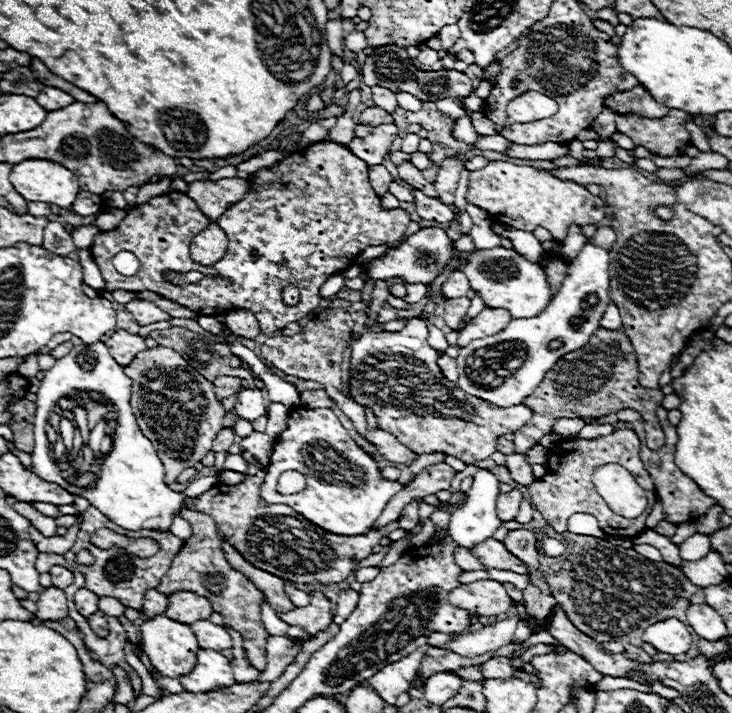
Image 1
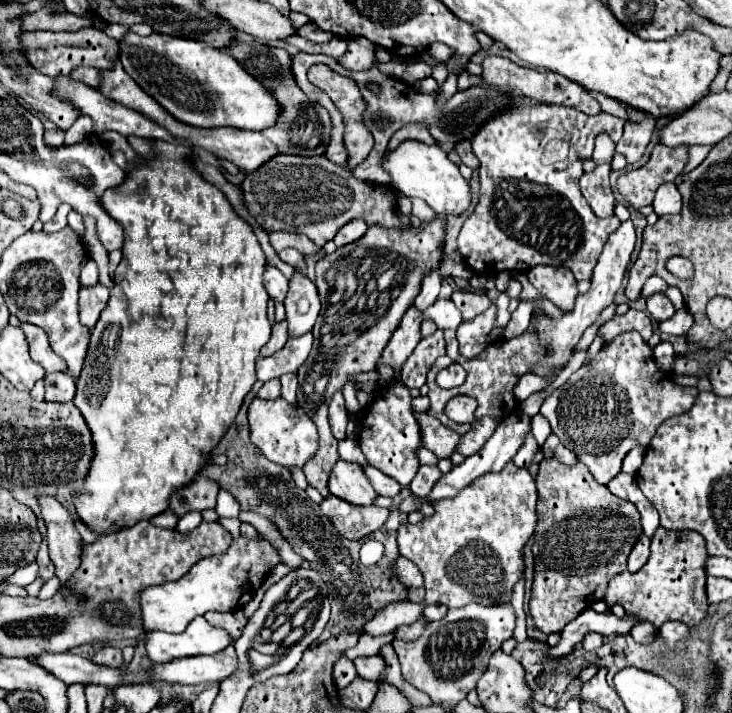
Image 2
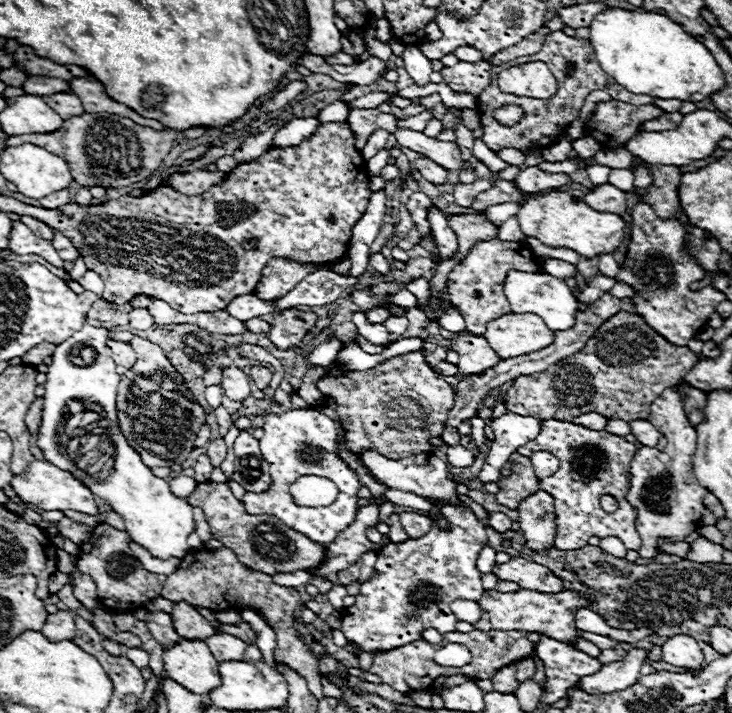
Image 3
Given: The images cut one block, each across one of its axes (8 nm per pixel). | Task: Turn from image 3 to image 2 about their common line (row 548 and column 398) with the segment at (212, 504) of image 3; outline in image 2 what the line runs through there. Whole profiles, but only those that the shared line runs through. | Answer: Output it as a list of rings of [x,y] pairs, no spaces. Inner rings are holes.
[[[436,218],[428,224],[420,224],[420,228],[408,230],[370,226],[360,240],[318,260],[316,288],[322,310],[312,328],[312,356],[298,368],[296,376],[300,382],[298,406],[314,420],[320,434],[320,448],[304,466],[304,474],[310,486],[314,486],[322,496],[330,494],[328,476],[332,474],[332,464],[340,458],[338,440],[332,436],[328,424],[328,400],[336,390],[344,388],[352,374],[370,372],[376,366],[376,360],[382,356],[392,332],[420,292],[422,272],[438,268],[444,236],[444,218]]]

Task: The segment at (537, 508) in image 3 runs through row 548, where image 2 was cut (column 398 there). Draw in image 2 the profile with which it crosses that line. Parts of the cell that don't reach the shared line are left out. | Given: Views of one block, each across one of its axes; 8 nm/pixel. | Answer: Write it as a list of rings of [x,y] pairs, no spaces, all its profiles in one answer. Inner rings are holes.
[[[512,462],[504,466],[502,472],[484,474],[466,486],[458,496],[438,500],[434,504],[436,514],[424,518],[420,524],[404,524],[398,530],[398,548],[400,554],[412,560],[422,576],[426,596],[422,600],[424,606],[444,604],[448,608],[460,608],[468,602],[478,604],[504,604],[512,598],[512,586],[518,582],[522,572],[522,548],[528,538],[534,534],[536,526],[536,502],[538,492],[534,478],[526,468],[516,468]]]

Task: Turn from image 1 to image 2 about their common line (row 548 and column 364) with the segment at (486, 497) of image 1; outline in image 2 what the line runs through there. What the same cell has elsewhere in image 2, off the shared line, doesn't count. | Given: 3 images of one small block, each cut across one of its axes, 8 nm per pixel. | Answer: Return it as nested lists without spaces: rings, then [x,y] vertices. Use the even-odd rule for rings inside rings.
[[[374,466],[364,468],[364,472],[366,472],[368,480],[372,482],[372,486],[376,488],[376,492],[378,492],[380,496],[390,496],[390,498],[394,498],[396,494],[400,494],[402,486],[400,486],[396,480],[392,480],[392,478],[384,476],[384,474],[382,474],[380,470],[376,470]]]

